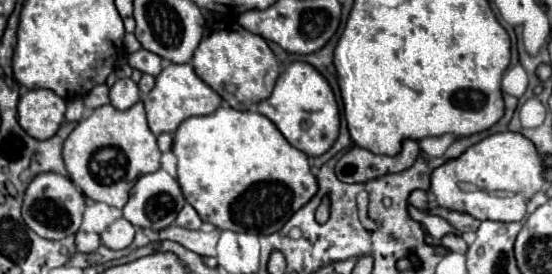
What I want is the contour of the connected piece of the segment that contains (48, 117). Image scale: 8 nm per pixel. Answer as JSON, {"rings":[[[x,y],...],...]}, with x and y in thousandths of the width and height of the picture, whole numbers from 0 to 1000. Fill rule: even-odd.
{"rings":[[[89,325],[49,332],[34,361],[34,456],[63,507],[92,507],[118,442],[118,369]]]}

